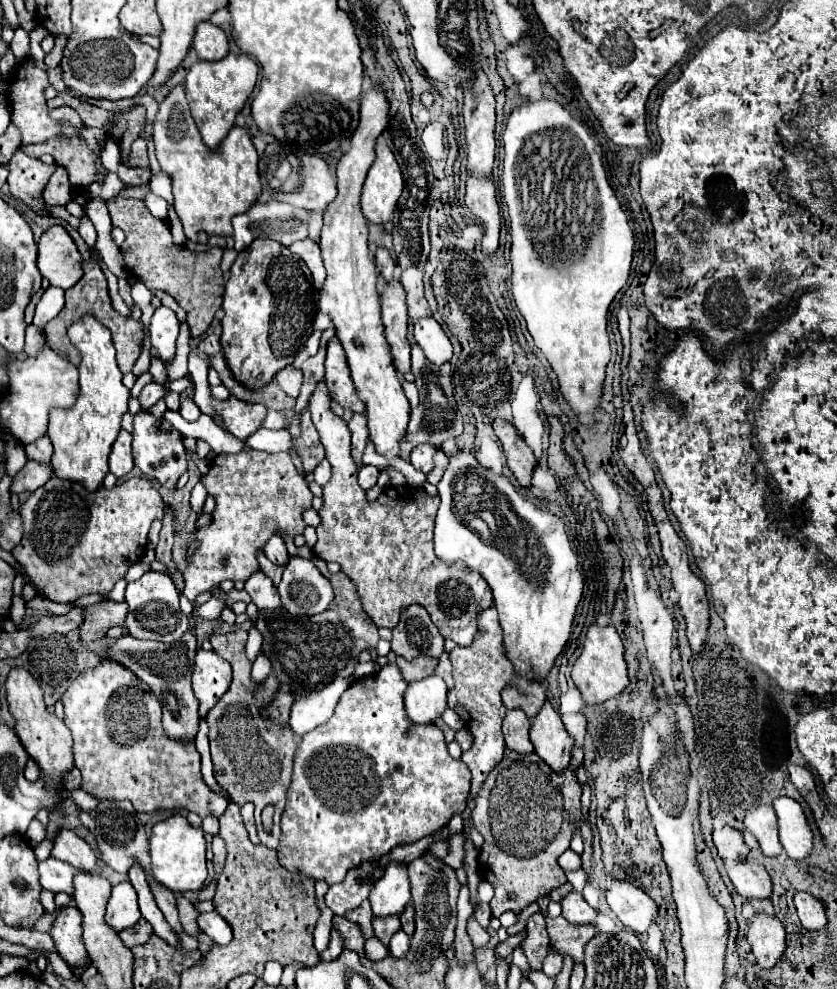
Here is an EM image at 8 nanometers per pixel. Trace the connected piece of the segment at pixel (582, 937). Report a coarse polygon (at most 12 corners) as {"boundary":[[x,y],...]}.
{"boundary":[[549,898],[537,904],[545,916],[553,948],[583,962],[595,924],[573,926],[563,916],[549,918]]}

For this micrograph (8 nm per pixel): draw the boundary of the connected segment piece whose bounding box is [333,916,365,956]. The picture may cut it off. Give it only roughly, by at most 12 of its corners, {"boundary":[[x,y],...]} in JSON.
{"boundary":[[333,916],[333,928],[343,948],[363,954],[365,938],[357,924]]}

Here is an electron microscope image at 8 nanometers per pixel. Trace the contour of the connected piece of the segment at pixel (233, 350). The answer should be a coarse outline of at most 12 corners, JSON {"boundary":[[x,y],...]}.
{"boundary":[[289,248],[231,266],[221,346],[263,388],[313,332],[317,290]]}

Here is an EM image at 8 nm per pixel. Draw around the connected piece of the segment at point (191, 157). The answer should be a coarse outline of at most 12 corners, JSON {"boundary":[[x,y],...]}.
{"boundary":[[183,86],[159,104],[155,154],[185,236],[231,236],[261,194],[233,126],[203,146]]}

